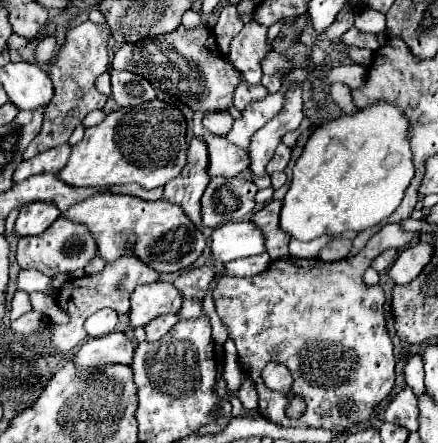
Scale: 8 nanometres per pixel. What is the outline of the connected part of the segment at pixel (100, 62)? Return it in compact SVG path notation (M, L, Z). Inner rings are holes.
M83 22L73 26L67 32L67 42L61 46L59 56L53 64L49 64L47 74L53 80L55 86L55 98L49 102L43 118L41 132L31 140L27 150L23 152L23 160L29 160L49 148L55 148L59 144L65 144L71 136L71 132L81 124L87 112L103 108L107 102L107 96L101 94L95 88L95 78L107 70L109 56L107 56L107 38L109 38L109 26Z

